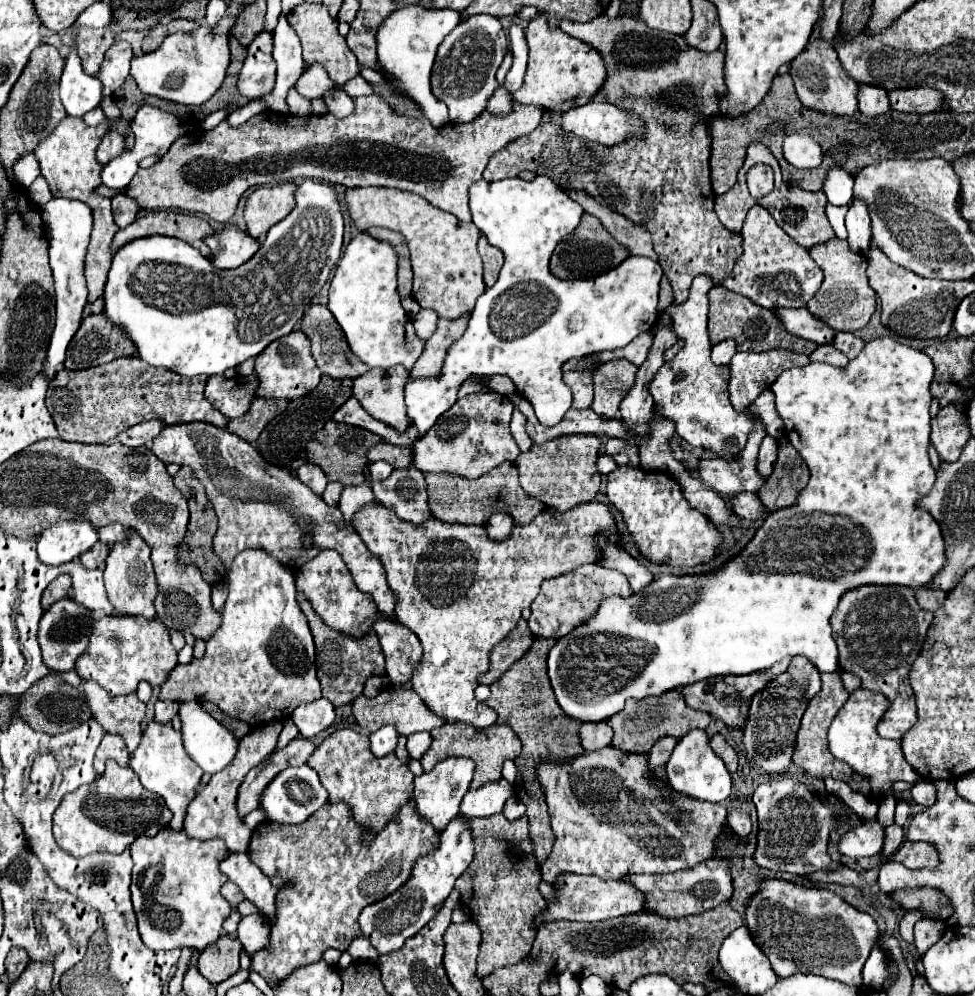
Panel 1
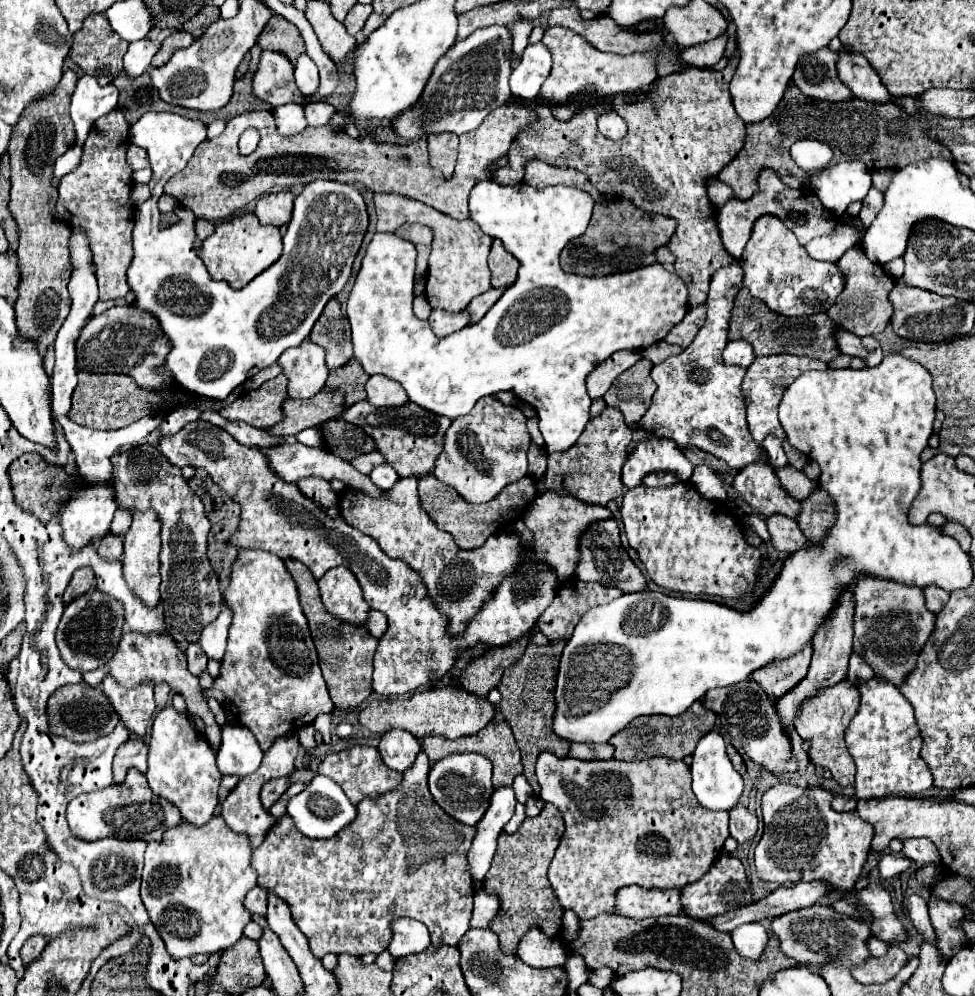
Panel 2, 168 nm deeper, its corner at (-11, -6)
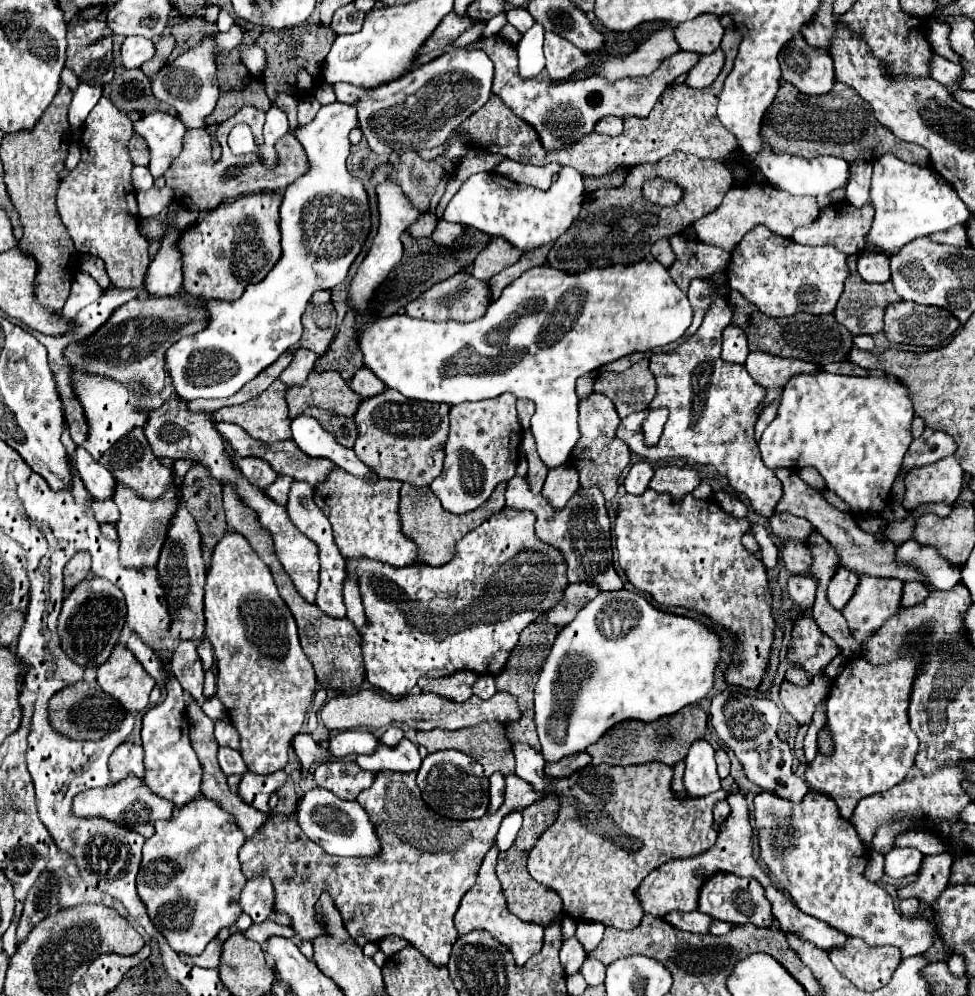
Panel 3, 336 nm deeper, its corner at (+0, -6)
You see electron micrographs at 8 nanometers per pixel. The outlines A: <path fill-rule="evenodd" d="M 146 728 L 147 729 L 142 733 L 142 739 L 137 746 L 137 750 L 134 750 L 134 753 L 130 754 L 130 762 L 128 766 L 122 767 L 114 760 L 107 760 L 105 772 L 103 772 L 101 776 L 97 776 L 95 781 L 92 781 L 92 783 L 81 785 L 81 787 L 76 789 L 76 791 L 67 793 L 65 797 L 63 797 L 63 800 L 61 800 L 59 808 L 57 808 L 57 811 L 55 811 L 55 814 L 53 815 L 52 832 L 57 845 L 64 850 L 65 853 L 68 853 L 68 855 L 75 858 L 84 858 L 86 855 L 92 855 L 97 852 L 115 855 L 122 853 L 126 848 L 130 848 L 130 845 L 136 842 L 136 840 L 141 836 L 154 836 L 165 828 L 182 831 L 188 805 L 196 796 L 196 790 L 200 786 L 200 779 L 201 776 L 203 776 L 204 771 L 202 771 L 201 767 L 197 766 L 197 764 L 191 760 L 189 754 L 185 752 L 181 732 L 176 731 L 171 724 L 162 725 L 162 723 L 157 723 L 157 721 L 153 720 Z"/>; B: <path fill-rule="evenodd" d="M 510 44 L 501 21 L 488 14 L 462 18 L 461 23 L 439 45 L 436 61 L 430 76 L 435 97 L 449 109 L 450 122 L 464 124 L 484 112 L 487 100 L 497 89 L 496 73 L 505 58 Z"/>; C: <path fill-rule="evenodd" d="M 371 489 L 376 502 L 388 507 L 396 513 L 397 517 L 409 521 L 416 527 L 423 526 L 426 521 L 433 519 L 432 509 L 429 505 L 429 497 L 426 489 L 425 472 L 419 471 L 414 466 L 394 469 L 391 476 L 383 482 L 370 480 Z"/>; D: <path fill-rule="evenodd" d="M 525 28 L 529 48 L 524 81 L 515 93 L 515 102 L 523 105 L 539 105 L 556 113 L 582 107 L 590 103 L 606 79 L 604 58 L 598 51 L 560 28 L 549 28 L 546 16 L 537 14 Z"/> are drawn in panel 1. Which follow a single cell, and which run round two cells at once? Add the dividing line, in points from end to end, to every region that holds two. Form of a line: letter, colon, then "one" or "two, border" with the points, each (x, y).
A: two, border (129, 764), (140, 782), (166, 804), (172, 814), (168, 827)
B: one
C: one
D: one

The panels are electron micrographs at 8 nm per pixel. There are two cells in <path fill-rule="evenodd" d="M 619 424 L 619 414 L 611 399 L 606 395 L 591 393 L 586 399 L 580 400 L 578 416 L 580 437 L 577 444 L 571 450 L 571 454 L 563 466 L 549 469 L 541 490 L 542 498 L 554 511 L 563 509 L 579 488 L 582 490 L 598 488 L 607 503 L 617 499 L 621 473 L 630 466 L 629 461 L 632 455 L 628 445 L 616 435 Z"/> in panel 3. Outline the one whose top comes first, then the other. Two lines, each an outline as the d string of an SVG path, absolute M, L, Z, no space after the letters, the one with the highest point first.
M591 393L586 399L580 400L578 416L580 437L564 464L573 467L574 472L578 474L579 486L582 490L598 488L607 503L617 499L621 473L630 466L629 461L632 455L628 445L616 435L619 424L619 414L611 399L606 395Z
M563 465L549 469L541 493L547 504L554 511L559 511L574 497L579 488L578 474L573 467Z

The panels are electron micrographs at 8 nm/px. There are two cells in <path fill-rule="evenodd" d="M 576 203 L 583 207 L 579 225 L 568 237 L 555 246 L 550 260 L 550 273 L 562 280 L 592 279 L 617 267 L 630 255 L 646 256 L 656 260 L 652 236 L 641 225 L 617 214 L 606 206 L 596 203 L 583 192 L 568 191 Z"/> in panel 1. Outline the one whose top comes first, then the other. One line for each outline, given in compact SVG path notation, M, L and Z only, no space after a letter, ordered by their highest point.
M568 191L576 203L583 207L584 213L594 215L601 220L601 224L615 241L626 247L630 255L646 256L656 260L652 245L652 236L641 225L629 222L629 219L617 214L606 206L596 203L593 198L583 192Z
M584 213L573 232L555 246L550 260L550 273L562 280L592 279L608 273L609 270L625 261L627 257L630 257L627 248L611 237L601 224L601 220L594 215Z

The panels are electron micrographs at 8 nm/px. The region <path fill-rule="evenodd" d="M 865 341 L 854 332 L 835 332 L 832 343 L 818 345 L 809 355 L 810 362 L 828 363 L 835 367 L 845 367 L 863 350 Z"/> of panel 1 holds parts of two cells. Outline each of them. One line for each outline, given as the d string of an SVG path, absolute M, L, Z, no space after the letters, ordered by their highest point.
M835 332L832 344L835 349L838 349L849 360L852 360L859 356L859 353L863 350L865 341L857 337L854 332Z
M832 343L818 345L809 355L810 362L828 363L835 367L845 367L849 364L849 358L835 349Z

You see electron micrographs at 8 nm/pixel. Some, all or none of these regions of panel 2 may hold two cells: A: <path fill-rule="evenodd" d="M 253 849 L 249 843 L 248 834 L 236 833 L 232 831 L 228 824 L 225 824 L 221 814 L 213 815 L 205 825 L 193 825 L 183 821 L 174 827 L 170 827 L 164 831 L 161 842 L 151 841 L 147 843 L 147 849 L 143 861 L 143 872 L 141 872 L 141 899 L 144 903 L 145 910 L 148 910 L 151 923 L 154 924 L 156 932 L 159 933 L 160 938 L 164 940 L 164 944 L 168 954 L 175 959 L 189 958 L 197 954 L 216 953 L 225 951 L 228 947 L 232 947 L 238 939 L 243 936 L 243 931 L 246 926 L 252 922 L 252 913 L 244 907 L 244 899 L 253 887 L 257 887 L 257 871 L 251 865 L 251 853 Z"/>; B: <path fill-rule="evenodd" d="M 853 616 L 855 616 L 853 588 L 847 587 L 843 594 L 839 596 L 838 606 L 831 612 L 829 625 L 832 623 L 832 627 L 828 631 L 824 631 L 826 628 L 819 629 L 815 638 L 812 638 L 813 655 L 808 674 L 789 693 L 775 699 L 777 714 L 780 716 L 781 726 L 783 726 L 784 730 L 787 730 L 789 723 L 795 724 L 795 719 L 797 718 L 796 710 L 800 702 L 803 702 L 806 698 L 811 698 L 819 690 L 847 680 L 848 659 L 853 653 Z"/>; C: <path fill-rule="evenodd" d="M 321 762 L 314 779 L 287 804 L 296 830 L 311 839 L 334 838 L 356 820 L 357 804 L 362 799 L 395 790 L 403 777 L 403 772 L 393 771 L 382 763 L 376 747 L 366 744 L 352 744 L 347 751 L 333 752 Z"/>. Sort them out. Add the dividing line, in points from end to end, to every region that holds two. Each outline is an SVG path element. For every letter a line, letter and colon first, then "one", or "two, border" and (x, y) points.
A: one
B: one
C: two, border (317, 774), (331, 778), (343, 790), (345, 795), (356, 804)

